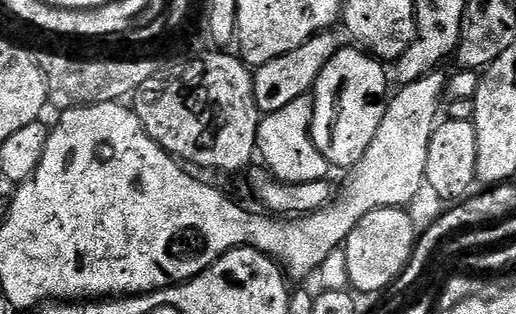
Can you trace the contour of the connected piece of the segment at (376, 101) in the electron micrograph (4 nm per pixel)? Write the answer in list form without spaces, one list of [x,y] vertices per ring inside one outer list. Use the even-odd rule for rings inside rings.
[[[337,47],[335,54],[328,60],[328,65],[320,71],[316,79],[316,86],[312,89],[310,95],[312,97],[312,137],[314,138],[314,146],[318,146],[318,150],[322,150],[324,157],[328,159],[329,165],[333,169],[344,168],[343,170],[351,170],[355,168],[356,163],[362,158],[362,154],[366,154],[366,150],[370,146],[370,142],[374,142],[374,134],[378,134],[378,126],[382,126],[382,118],[384,117],[385,107],[390,99],[390,91],[388,92],[388,80],[390,84],[390,76],[384,73],[385,65],[377,60],[375,56],[361,50],[359,47],[352,48]]]

